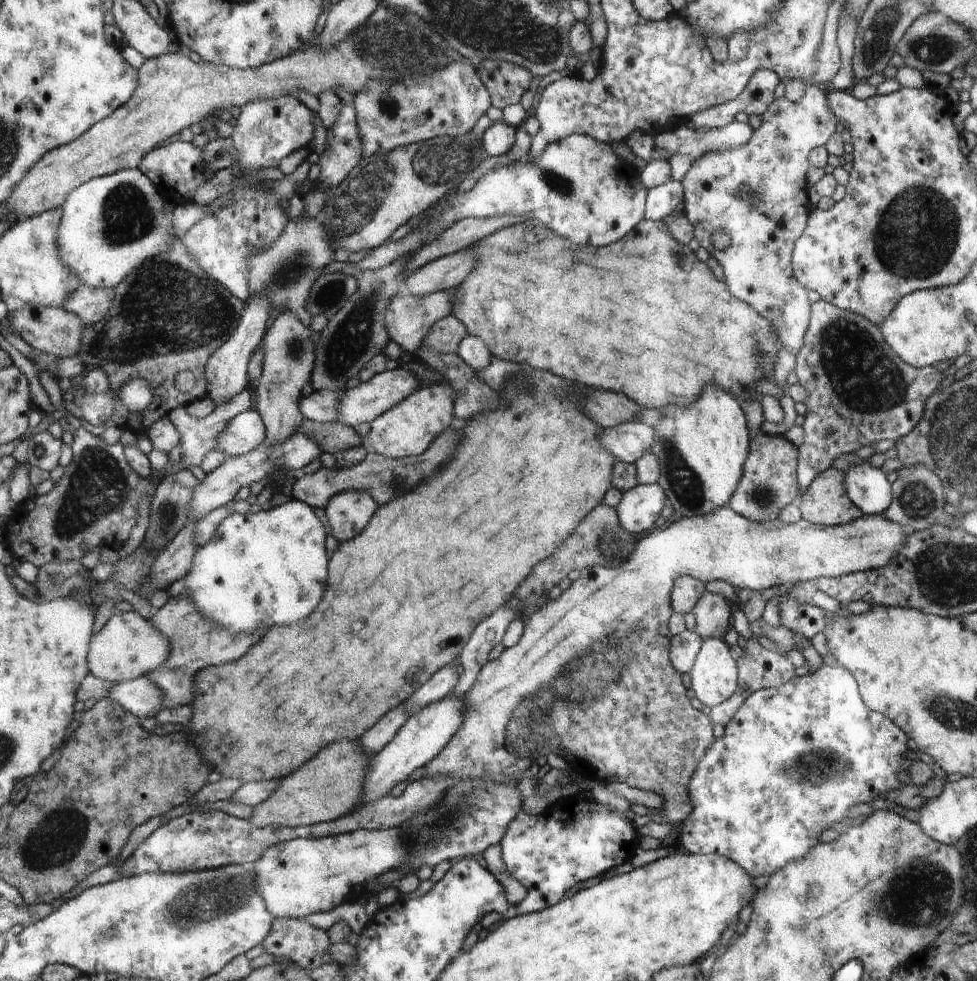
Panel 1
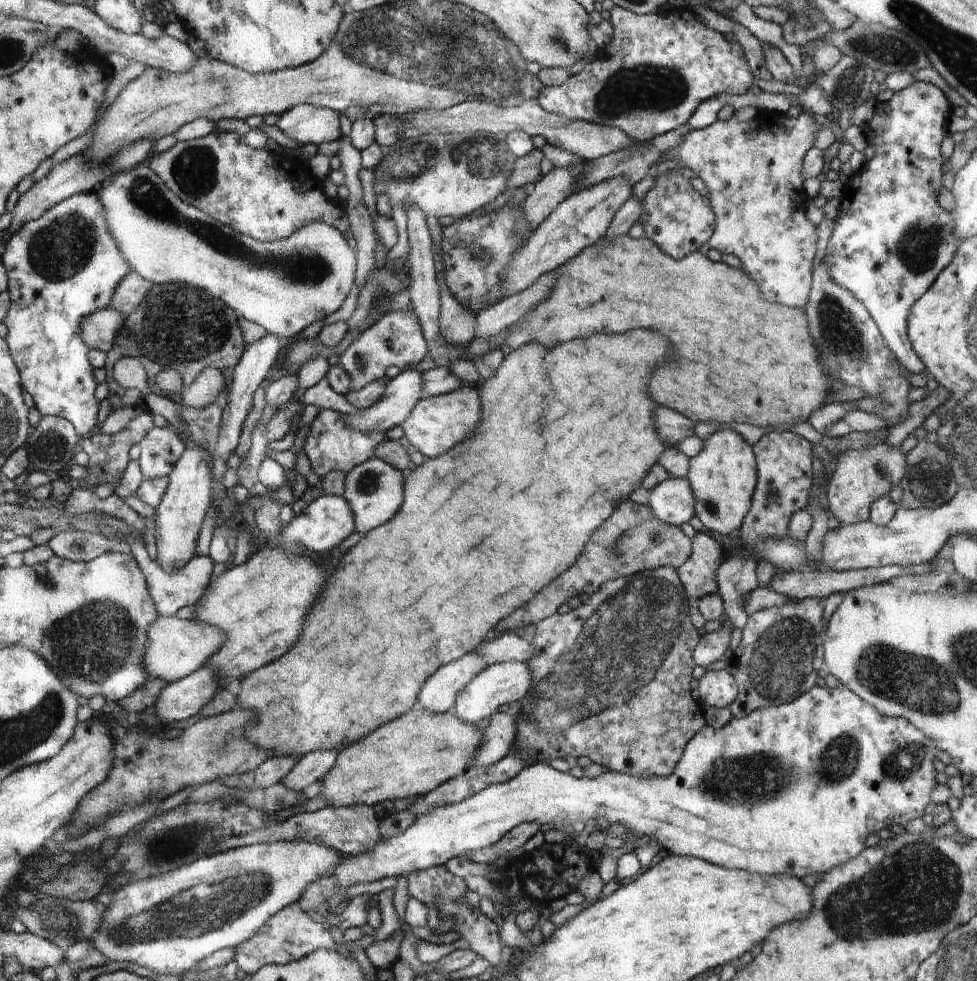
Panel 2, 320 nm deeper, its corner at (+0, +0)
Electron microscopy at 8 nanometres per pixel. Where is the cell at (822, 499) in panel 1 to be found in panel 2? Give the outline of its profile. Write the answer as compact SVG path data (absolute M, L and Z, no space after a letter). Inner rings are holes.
M879 443L863 449L848 449L838 458L837 468L828 484L827 499L829 508L841 524L856 524L869 519L872 514L872 504L878 499L890 494L894 486L899 486L908 467L908 456L900 447L890 446L888 443Z

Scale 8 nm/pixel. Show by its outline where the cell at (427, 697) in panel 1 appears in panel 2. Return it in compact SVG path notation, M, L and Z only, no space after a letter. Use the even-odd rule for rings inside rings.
M504 633L490 638L490 642L480 644L477 651L489 664L516 661L527 663L533 657L533 646L522 636L514 633Z

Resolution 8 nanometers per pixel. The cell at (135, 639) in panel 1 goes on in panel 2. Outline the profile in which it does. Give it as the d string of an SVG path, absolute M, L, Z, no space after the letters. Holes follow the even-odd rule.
M160 617L148 630L148 647L145 652L145 669L150 678L158 677L167 683L185 679L193 672L208 664L210 658L225 645L226 633L218 627L212 626L200 619L180 619L174 617Z

